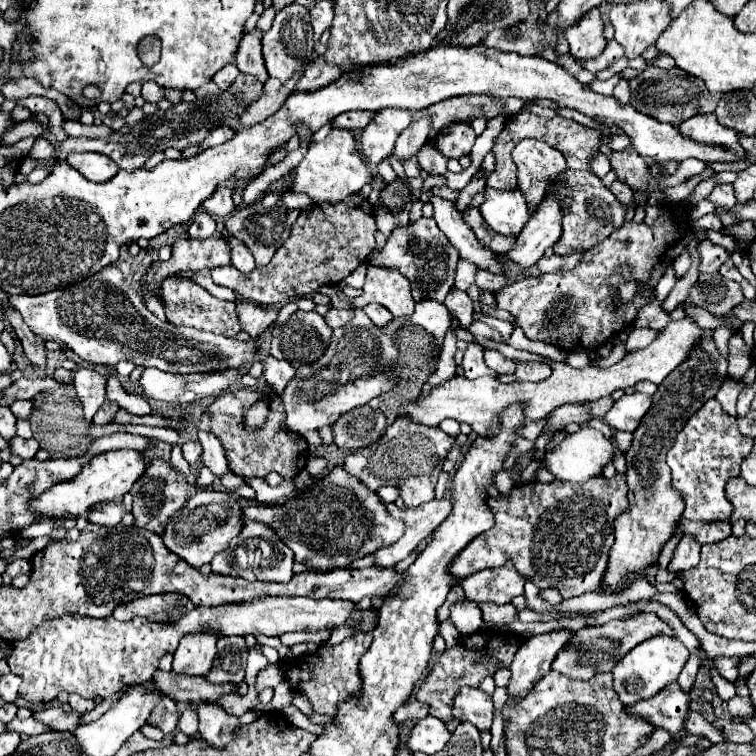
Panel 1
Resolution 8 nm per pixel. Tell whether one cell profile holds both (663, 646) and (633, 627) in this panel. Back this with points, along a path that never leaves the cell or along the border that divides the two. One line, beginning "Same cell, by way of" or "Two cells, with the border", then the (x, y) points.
Two cells, with the border (612, 672), (618, 661), (631, 652), (632, 649), (635, 649), (636, 645), (643, 644), (644, 641), (651, 640), (651, 638), (657, 636), (675, 636)

